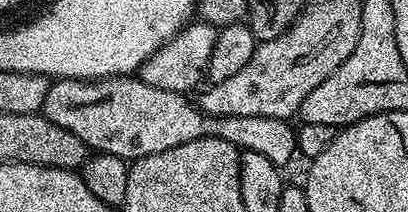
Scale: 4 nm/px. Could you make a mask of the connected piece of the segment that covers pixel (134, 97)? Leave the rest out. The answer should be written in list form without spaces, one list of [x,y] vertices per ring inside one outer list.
[[[134,75],[108,76],[105,80],[56,79],[45,94],[41,114],[49,122],[61,126],[61,130],[69,130],[69,134],[77,134],[77,138],[81,138],[81,142],[85,142],[92,153],[113,154],[128,162],[134,162],[153,154],[161,154],[165,150],[173,150],[173,146],[181,146],[185,142],[196,140],[202,136],[220,136],[234,148],[244,152],[265,154],[265,158],[269,158],[269,162],[280,166],[286,166],[291,159],[296,159],[296,129],[290,128],[292,125],[288,121],[277,118],[209,116],[196,107],[192,101],[191,105],[187,100],[190,99],[182,92],[157,90],[157,86],[149,86]]]

